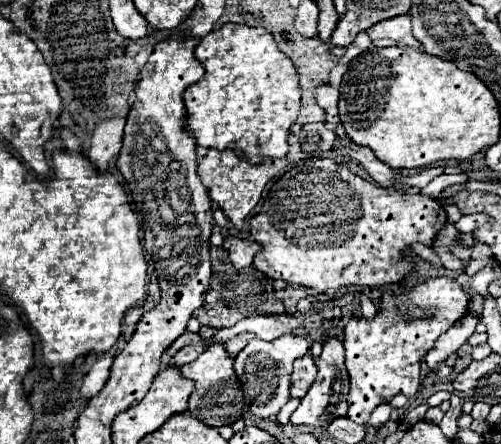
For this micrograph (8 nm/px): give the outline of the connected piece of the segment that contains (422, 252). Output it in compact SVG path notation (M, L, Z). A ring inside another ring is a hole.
M417 243L417 245L413 245L411 249L413 249L413 253L415 253L419 259L429 261L429 263L431 263L431 265L435 265L435 267L443 267L443 265L441 265L441 261L439 261L439 257L433 253L433 249L431 249L431 247L425 247L425 245Z

